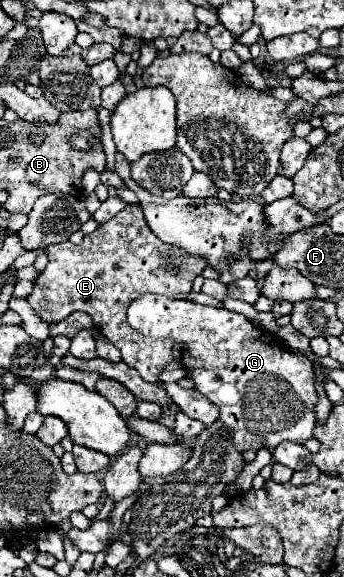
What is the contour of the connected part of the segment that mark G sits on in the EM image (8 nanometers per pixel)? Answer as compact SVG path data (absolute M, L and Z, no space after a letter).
M140 295L128 307L128 323L142 335L156 339L172 337L174 343L180 345L180 351L184 351L180 361L186 371L186 377L194 381L196 389L202 395L206 395L212 403L220 407L220 421L232 433L234 449L238 449L240 453L248 449L258 451L262 447L272 451L282 441L304 443L312 437L316 425L314 405L318 401L318 393L314 389L312 363L304 355L294 355L282 349L282 345L272 333L260 329L244 315L190 301L174 301L166 295Z

